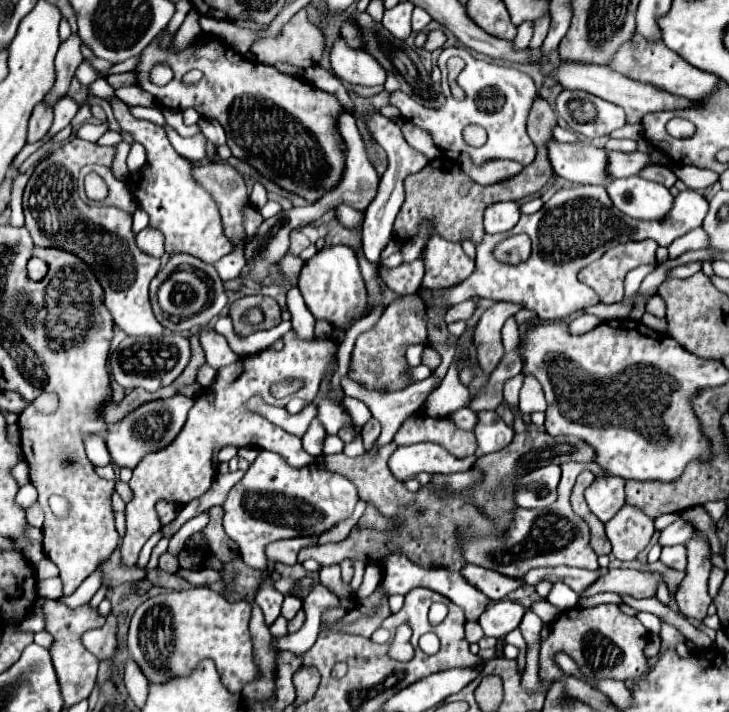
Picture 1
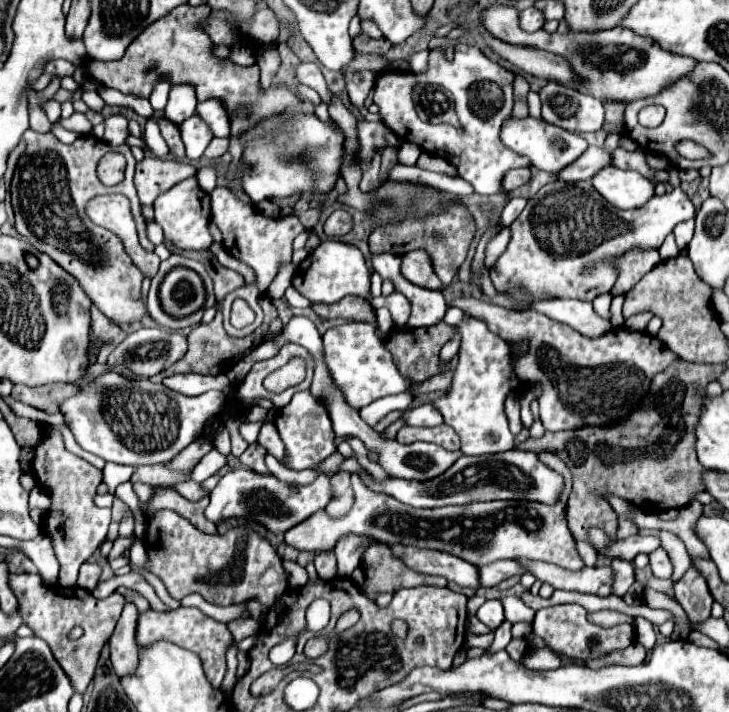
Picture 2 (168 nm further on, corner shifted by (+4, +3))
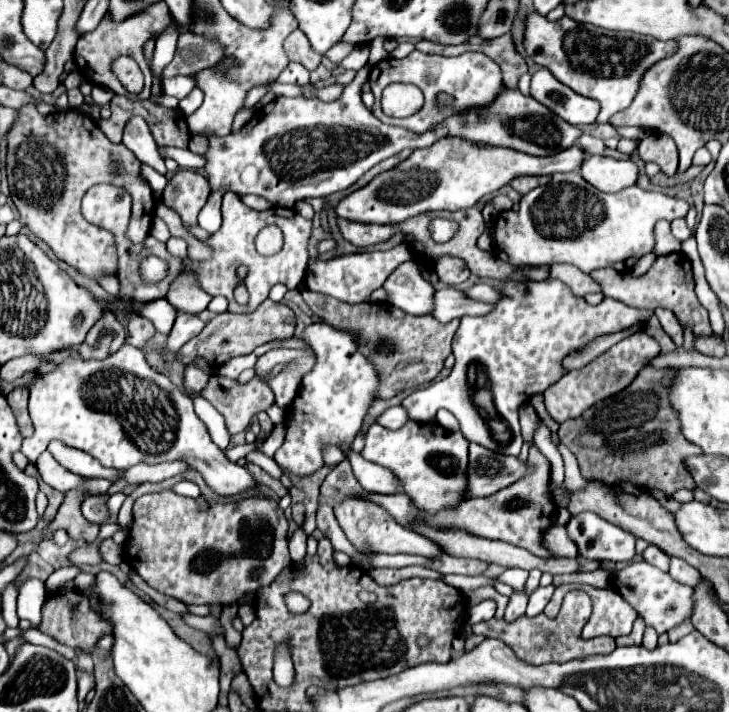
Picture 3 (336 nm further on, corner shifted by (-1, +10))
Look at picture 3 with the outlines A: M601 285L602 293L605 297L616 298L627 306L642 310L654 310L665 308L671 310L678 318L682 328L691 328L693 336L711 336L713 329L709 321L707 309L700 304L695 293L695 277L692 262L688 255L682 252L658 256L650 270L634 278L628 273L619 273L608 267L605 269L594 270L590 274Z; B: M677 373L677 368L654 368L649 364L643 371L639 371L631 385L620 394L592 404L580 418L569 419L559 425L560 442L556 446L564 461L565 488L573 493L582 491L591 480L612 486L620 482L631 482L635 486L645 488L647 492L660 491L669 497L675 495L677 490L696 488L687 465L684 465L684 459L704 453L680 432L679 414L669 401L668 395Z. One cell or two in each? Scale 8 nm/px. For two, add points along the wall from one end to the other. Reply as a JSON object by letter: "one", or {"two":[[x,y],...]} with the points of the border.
{"A":"one","B":{"two":[[560,443],[573,454],[580,474],[590,480]]}}

